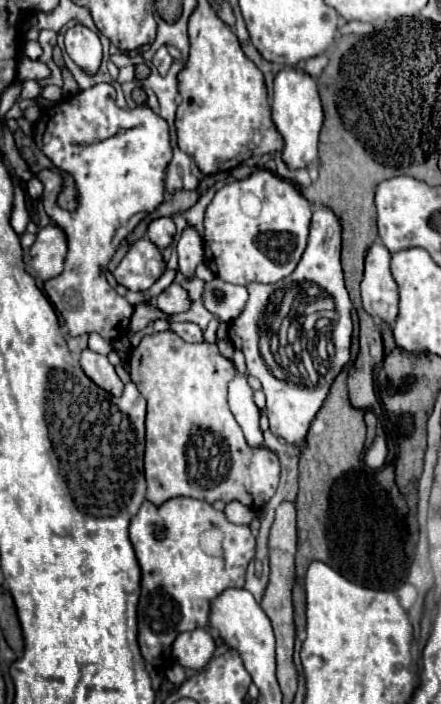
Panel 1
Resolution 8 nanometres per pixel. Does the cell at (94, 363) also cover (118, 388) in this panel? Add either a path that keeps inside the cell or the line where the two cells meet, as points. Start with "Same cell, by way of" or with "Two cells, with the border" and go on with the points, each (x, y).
Same cell, by way of (101, 378)

